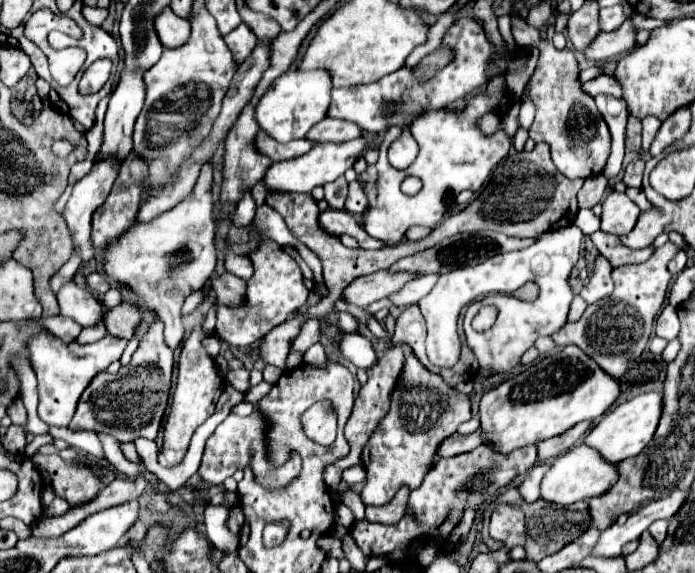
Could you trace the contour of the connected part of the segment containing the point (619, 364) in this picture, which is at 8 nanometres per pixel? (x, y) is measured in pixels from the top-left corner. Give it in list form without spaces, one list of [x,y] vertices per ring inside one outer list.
[[[666,243],[654,251],[654,255],[644,263],[634,265],[622,265],[612,269],[614,279],[614,291],[600,299],[594,305],[588,305],[584,315],[576,323],[566,323],[558,333],[552,335],[554,343],[560,347],[566,347],[570,343],[578,345],[588,357],[592,357],[604,373],[610,373],[610,377],[618,379],[628,369],[628,363],[632,359],[638,359],[652,335],[654,319],[662,309],[668,285],[670,285],[670,271],[666,269],[666,263],[678,253],[678,247],[674,243]]]

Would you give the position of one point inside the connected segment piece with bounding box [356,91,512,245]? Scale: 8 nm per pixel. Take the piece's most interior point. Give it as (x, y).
(455, 155)

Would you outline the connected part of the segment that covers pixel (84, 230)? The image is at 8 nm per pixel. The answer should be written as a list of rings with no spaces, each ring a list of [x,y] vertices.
[[[104,159],[100,163],[94,163],[92,171],[72,187],[72,197],[68,199],[68,203],[66,203],[64,211],[62,211],[62,217],[64,217],[64,221],[66,221],[68,229],[70,229],[74,249],[78,251],[82,263],[96,257],[96,249],[94,249],[94,245],[90,241],[90,229],[92,229],[90,221],[92,221],[92,213],[106,201],[106,197],[108,197],[108,193],[112,189],[112,183],[118,177],[118,165],[120,163],[116,159]]]

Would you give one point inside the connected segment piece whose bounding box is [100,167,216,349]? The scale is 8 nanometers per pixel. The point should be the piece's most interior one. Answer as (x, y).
(162, 260)

